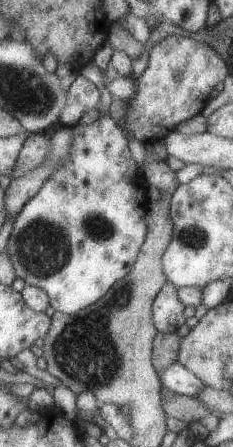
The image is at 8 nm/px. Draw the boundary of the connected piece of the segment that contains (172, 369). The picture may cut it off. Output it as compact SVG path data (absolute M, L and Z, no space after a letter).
M178 361L169 364L160 374L157 374L162 387L170 393L193 396L205 387L202 380L184 368Z

